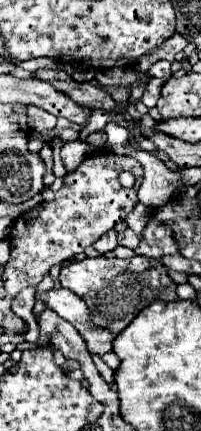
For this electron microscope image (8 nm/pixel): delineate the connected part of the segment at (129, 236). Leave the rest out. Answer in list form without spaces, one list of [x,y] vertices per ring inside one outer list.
[[[126,229],[124,233],[118,235],[118,243],[124,245],[124,247],[130,247],[130,249],[136,249],[138,247],[138,241],[140,241],[140,235],[134,233],[132,229]]]

